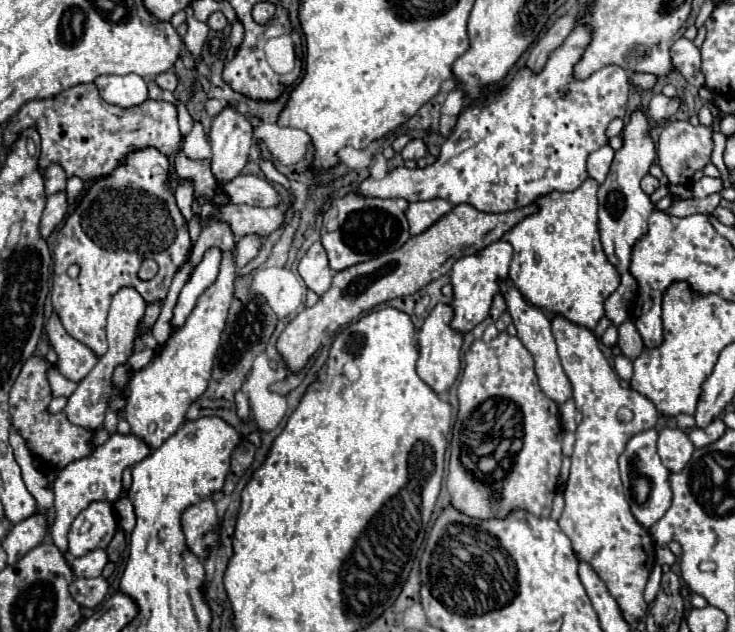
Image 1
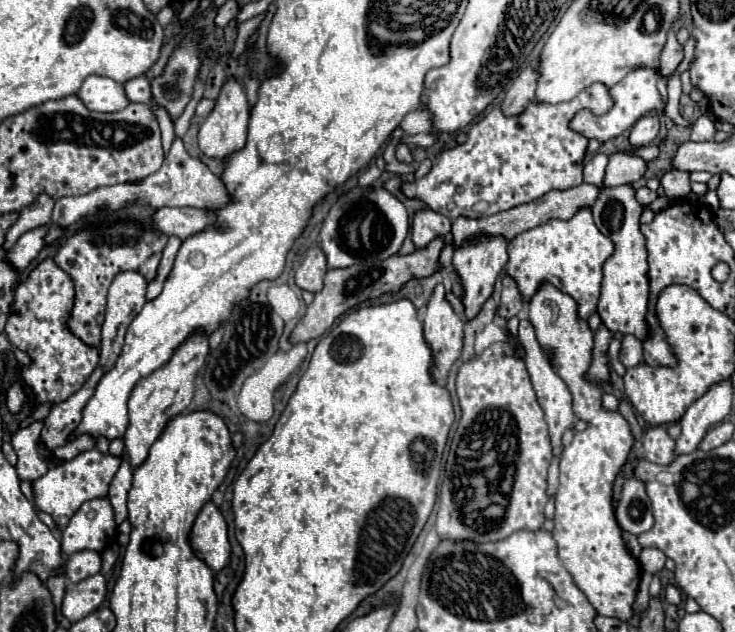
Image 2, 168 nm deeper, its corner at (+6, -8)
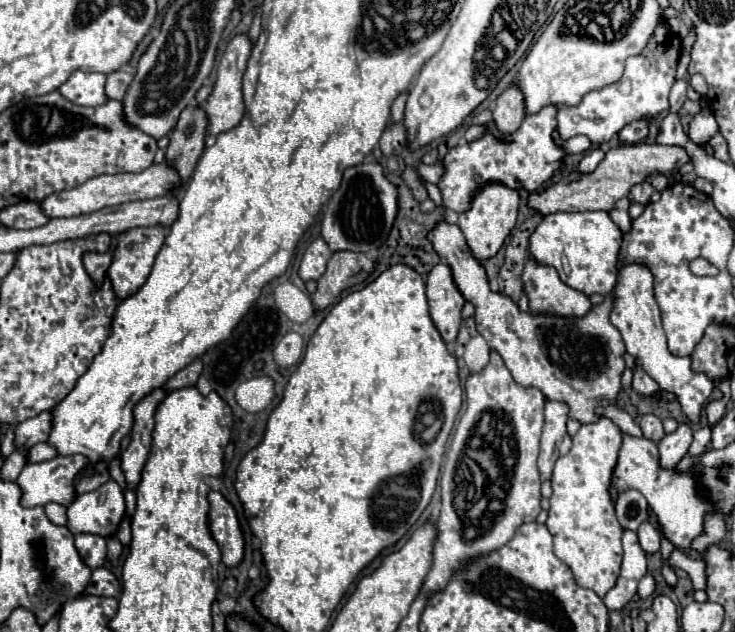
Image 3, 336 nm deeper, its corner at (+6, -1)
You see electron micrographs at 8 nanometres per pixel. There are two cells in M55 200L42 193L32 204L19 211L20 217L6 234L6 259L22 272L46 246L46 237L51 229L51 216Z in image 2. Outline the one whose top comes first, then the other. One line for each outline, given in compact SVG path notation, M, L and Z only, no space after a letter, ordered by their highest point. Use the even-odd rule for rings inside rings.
M42 193L36 197L32 204L19 211L20 217L6 234L5 249L9 250L12 248L23 233L36 229L36 227L41 227L41 225L49 224L54 204L55 200L50 195Z
M51 223L36 227L27 233L23 233L12 248L7 250L6 259L10 264L22 272L38 256L46 246L46 237L51 229Z

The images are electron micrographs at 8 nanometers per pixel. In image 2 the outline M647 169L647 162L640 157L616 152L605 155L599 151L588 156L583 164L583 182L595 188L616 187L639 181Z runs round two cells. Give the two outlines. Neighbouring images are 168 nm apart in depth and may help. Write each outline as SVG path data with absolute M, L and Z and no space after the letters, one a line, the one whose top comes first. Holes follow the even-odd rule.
M599 151L588 156L583 164L583 182L595 185L595 188L605 188L606 167L609 163L609 155Z
M624 152L610 154L606 167L605 187L639 181L647 169L647 162Z

